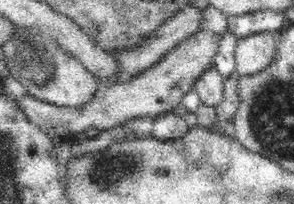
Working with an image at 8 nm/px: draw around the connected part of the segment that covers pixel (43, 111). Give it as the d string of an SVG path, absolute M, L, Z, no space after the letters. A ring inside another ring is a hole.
M200 31L175 46L147 71L135 75L135 79L126 79L113 85L101 85L100 91L97 91L93 99L83 107L75 110L69 107L58 107L49 104L48 101L39 100L29 93L18 98L18 105L29 122L55 139L87 131L91 126L95 126L99 131L106 131L131 119L155 118L159 114L181 110L182 98L194 87L194 83L203 75L203 72L213 66L213 58L219 48L219 34Z

